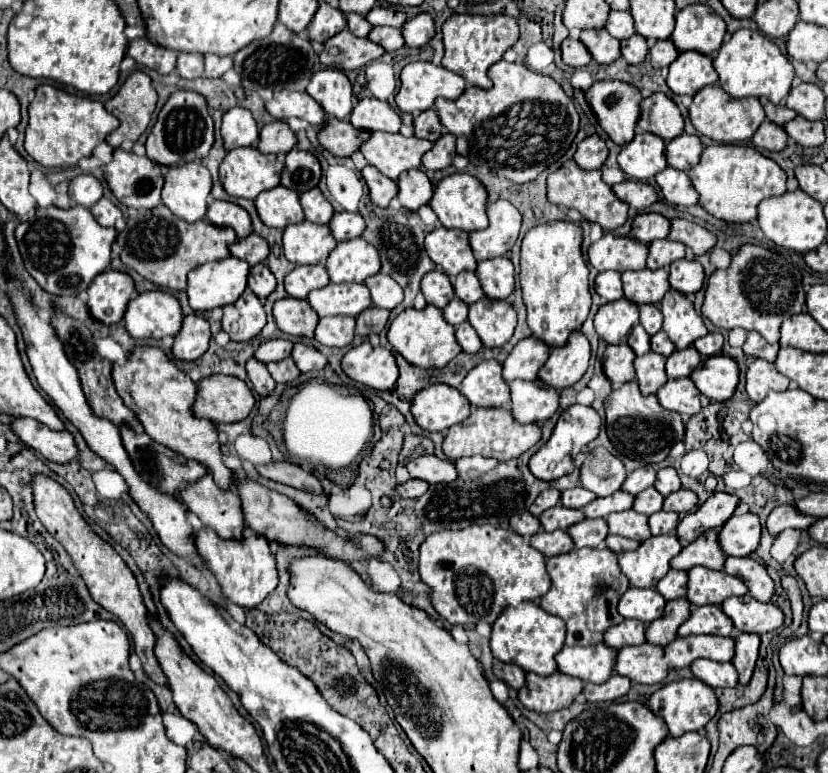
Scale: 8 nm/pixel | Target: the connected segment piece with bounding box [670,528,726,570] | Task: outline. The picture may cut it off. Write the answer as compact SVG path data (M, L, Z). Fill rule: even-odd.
M716 528L716 530L706 530L692 544L682 548L682 552L672 558L670 566L676 570L690 570L690 568L702 564L712 570L722 570L724 560L726 560L726 554L718 546L718 528Z

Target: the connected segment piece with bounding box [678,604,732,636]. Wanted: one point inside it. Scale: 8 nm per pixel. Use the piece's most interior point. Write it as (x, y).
(702, 621)

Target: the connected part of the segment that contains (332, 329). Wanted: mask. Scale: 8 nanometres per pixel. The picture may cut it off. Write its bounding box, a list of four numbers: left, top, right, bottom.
[316,316,356,348]

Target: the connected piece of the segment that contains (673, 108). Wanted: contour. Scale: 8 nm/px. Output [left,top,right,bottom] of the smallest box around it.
[638,94,684,140]

